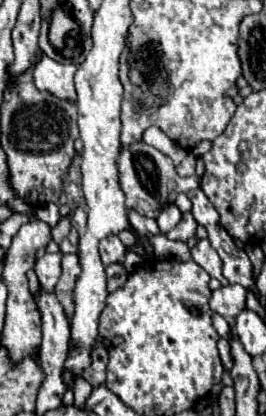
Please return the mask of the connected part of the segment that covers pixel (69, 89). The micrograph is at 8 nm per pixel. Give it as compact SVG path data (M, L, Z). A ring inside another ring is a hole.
M40 54L38 62L34 64L34 84L40 92L48 92L56 98L76 102L74 74L78 68L78 64L60 64L46 54Z

